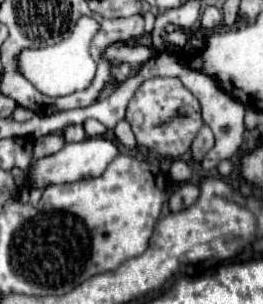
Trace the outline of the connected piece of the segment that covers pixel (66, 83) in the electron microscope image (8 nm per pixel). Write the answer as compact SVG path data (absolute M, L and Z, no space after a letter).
M81 17L75 25L75 31L71 37L63 39L57 45L43 47L43 49L25 49L19 55L19 69L21 73L45 95L49 97L59 97L59 95L69 95L73 91L81 91L89 87L89 83L95 77L95 61L89 55L89 43L93 35L99 31L99 23L91 17Z

